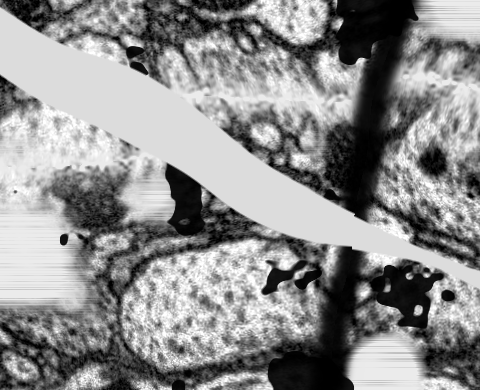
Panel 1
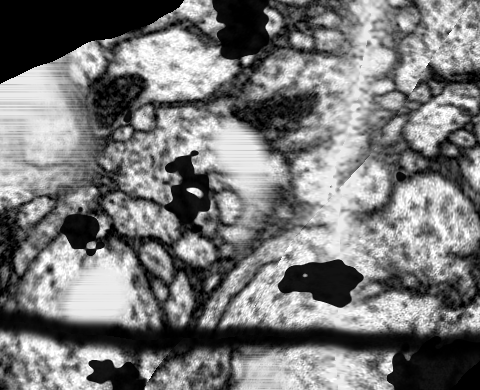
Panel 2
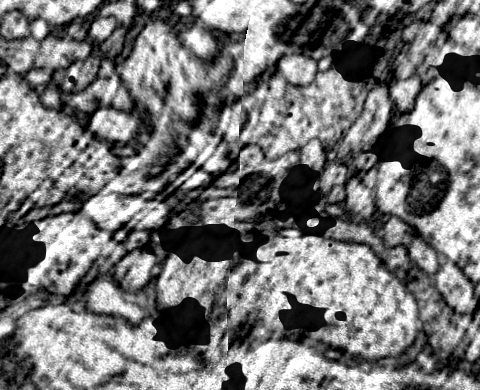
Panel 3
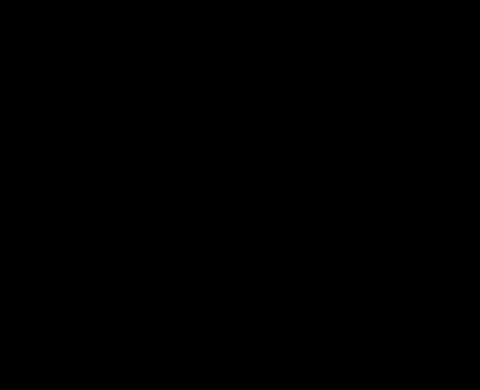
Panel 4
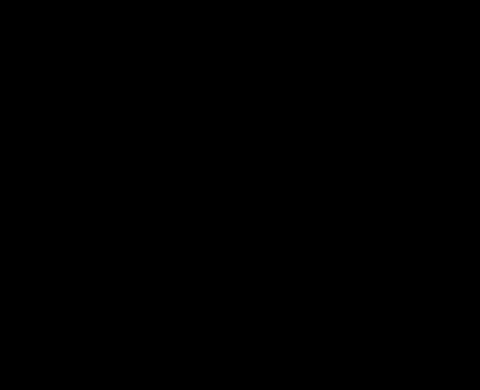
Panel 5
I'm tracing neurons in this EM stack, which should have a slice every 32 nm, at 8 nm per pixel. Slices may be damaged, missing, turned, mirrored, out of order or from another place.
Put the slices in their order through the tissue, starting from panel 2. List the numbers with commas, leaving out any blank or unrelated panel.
2, 3, 1

